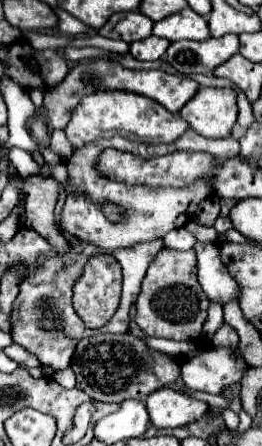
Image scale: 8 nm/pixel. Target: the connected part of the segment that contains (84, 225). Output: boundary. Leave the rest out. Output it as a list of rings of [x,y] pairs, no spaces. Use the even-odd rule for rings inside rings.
[[[187,129],[183,133],[183,137],[175,143],[169,145],[159,145],[159,147],[151,147],[145,143],[135,143],[129,141],[125,137],[111,137],[111,139],[97,139],[93,143],[83,145],[81,149],[75,149],[71,159],[65,161],[67,171],[69,171],[69,183],[65,187],[67,191],[67,199],[65,199],[65,207],[61,211],[61,229],[69,235],[93,243],[103,248],[121,248],[131,247],[135,243],[145,243],[147,239],[155,239],[155,237],[163,237],[165,233],[169,233],[172,229],[183,227],[195,213],[197,205],[209,197],[211,191],[207,191],[205,183],[195,183],[187,189],[149,189],[149,187],[121,187],[121,183],[103,179],[95,169],[95,159],[97,155],[107,149],[121,149],[121,151],[131,151],[143,159],[153,159],[153,157],[163,157],[175,151],[211,151],[213,157],[217,159],[227,159],[231,155],[239,155],[239,141],[233,137],[227,139],[207,139],[201,137],[197,131]],[[107,199],[113,199],[121,211],[123,218],[120,223],[111,223],[101,212],[101,205],[107,203]]]

